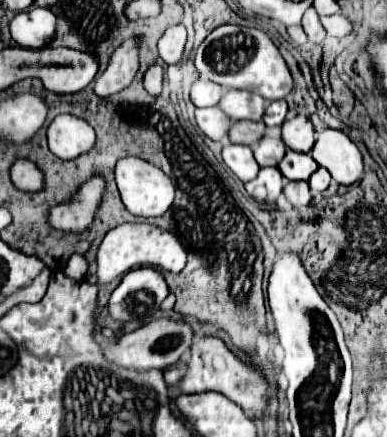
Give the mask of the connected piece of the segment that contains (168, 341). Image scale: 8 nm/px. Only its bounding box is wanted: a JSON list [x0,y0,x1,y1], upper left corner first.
[105,318,195,370]

